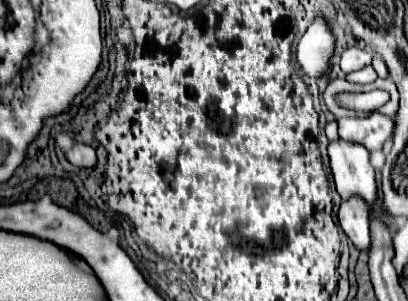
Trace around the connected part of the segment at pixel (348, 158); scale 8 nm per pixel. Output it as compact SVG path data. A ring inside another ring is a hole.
M338 138L328 144L328 156L340 196L348 198L358 194L372 206L376 200L376 182L370 152L356 142L344 142Z

